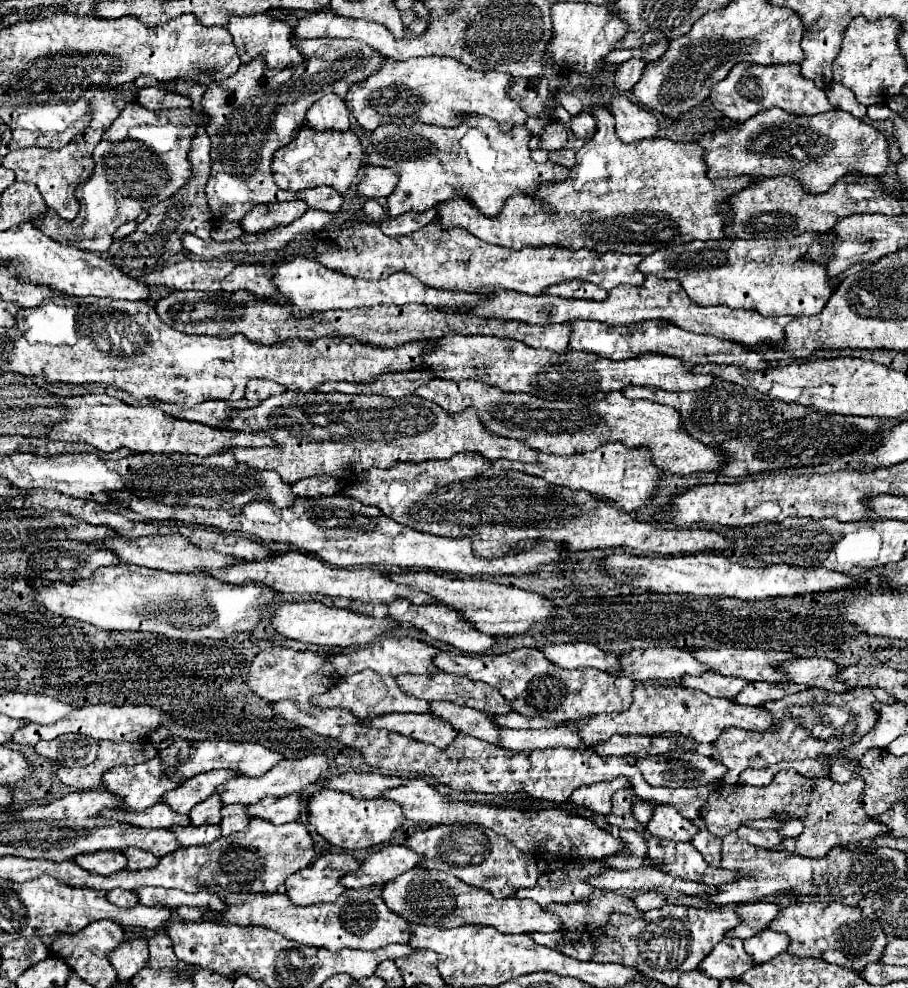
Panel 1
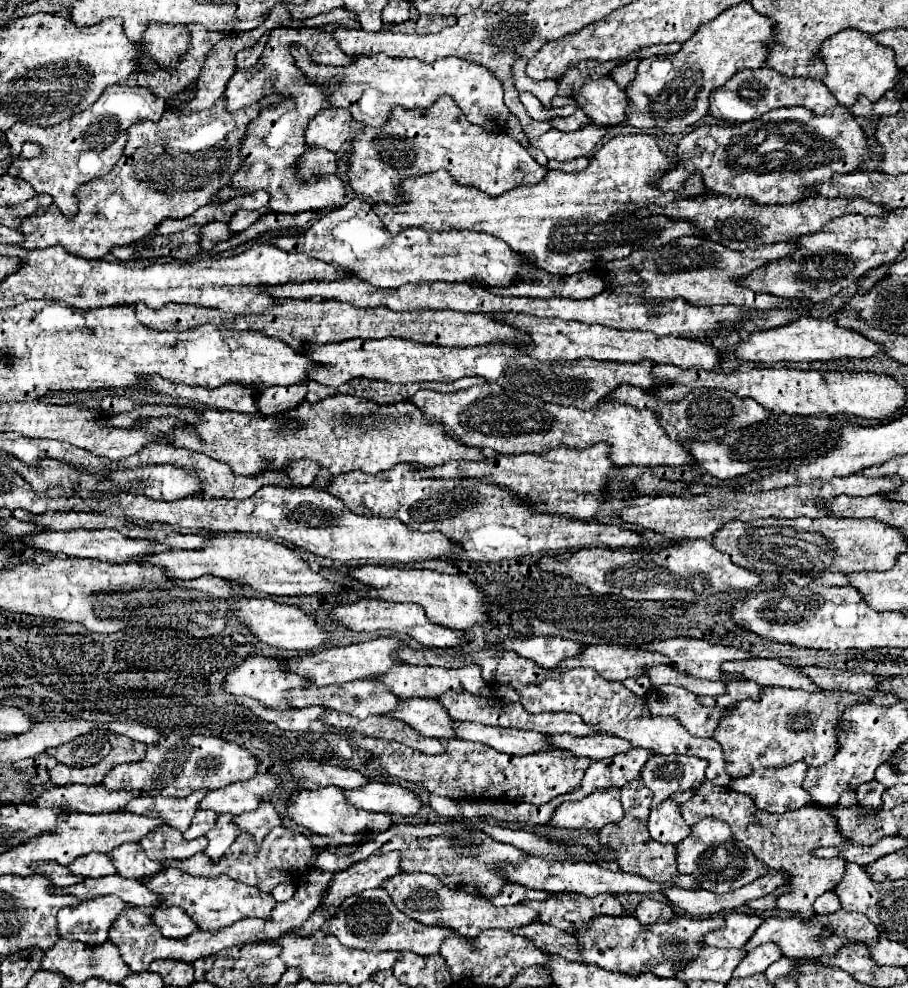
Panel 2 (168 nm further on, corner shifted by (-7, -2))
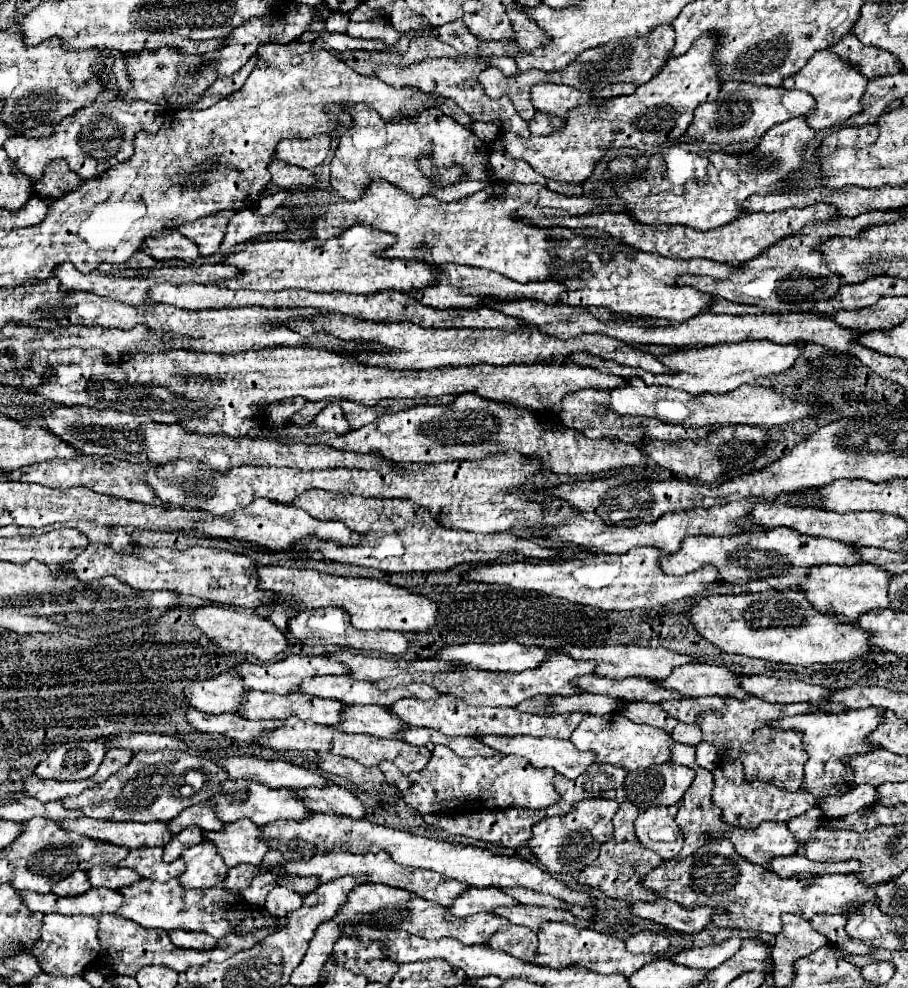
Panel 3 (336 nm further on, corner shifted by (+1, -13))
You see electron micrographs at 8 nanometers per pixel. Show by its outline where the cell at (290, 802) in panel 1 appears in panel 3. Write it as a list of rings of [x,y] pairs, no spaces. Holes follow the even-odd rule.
[[[238,819],[234,823],[226,823],[222,831],[204,831],[204,839],[216,845],[218,855],[224,859],[228,867],[236,867],[240,863],[260,865],[262,857],[268,851],[268,845],[258,839],[258,825],[250,819]]]

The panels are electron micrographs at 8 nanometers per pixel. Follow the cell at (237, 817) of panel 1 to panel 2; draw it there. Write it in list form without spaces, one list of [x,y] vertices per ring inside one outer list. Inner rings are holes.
[[[220,814],[216,820],[216,826],[206,836],[210,842],[208,848],[204,850],[206,856],[210,856],[210,860],[218,860],[220,856],[224,856],[240,832],[242,830],[238,828],[238,824],[234,824],[234,816]]]

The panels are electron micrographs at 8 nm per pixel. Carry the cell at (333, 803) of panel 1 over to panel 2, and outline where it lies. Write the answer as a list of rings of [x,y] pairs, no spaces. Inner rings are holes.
[[[326,786],[320,790],[302,790],[300,794],[296,792],[290,800],[288,816],[296,824],[308,828],[314,834],[328,836],[336,844],[362,844],[364,840],[370,840],[370,838],[378,836],[380,832],[386,832],[386,828],[392,826],[392,818],[388,814],[376,814],[376,812],[366,812],[366,810],[354,808],[346,800],[344,790],[334,788],[334,786]]]

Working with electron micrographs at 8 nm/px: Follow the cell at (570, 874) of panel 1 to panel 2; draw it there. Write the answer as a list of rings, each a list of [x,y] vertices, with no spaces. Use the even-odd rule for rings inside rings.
[[[508,884],[506,892],[502,892],[502,896],[496,896],[492,900],[492,904],[494,906],[510,906],[510,904],[520,904],[524,900],[548,900],[550,896],[554,896],[554,894],[544,892],[544,890],[532,890],[522,884]]]

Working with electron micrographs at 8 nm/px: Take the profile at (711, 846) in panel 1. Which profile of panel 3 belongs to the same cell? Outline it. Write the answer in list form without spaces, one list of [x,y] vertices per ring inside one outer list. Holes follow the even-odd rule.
[[[710,839],[710,843],[704,843],[698,849],[698,853],[684,859],[684,863],[664,861],[662,865],[654,867],[646,877],[640,877],[640,883],[644,885],[644,889],[654,891],[658,897],[676,901],[682,907],[706,905],[706,907],[714,907],[714,909],[720,907],[728,915],[742,915],[744,913],[744,919],[736,921],[738,929],[766,931],[766,933],[774,933],[774,935],[778,935],[782,931],[782,919],[780,919],[782,913],[794,913],[804,919],[812,919],[818,913],[842,913],[842,907],[846,907],[848,901],[850,903],[864,903],[864,901],[876,899],[876,889],[862,887],[862,883],[858,883],[858,877],[852,873],[848,873],[848,875],[822,875],[822,877],[812,877],[812,879],[804,879],[804,877],[778,879],[776,875],[770,875],[770,871],[756,867],[754,863],[746,863],[744,859],[738,859],[734,847],[726,839],[718,839],[718,841]]]

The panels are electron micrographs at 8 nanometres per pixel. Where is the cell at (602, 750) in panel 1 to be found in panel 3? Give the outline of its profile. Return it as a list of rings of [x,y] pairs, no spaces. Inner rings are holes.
[[[476,735],[478,741],[496,749],[504,755],[520,755],[534,767],[552,767],[568,779],[576,779],[594,763],[594,755],[578,753],[570,741],[562,739],[536,739],[536,737],[498,737],[498,735]]]

